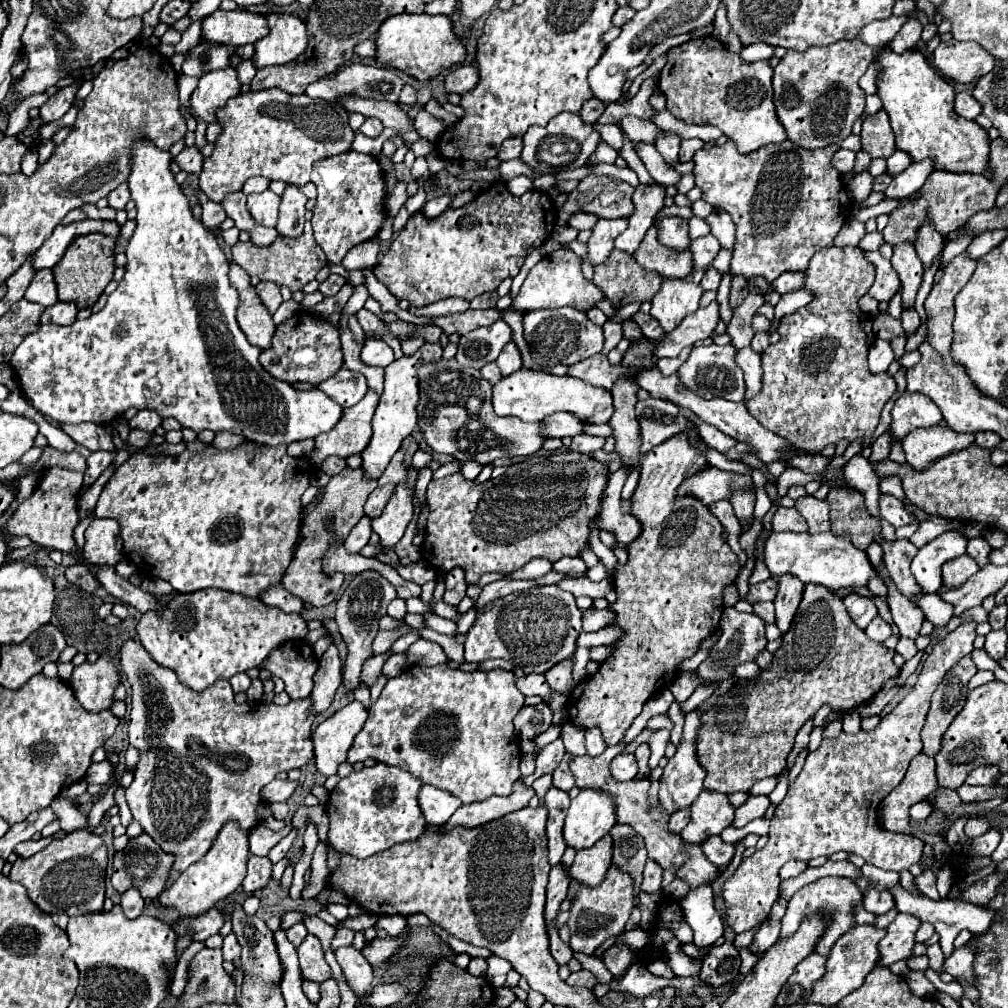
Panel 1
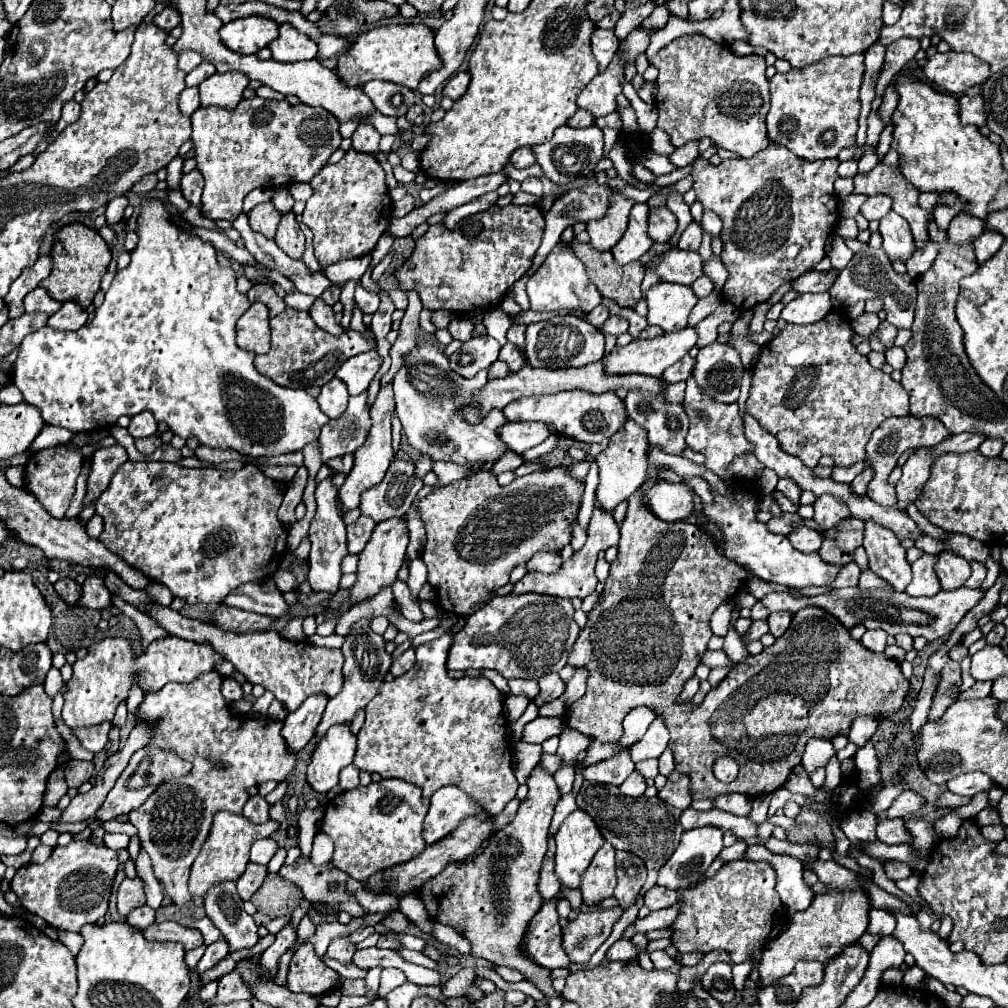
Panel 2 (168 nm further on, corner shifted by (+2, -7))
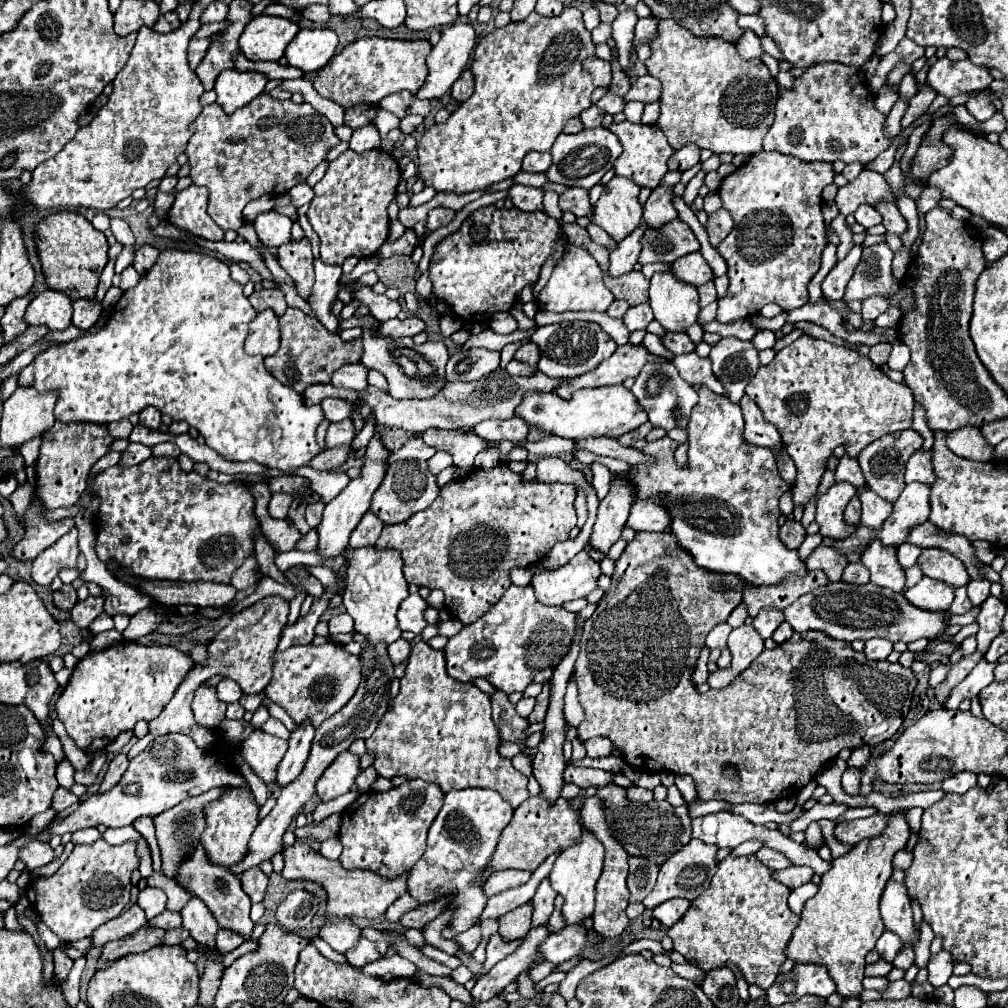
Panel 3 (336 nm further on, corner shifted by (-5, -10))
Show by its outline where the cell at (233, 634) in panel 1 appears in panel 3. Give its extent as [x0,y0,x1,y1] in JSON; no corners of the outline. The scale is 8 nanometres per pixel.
[56,640,192,754]

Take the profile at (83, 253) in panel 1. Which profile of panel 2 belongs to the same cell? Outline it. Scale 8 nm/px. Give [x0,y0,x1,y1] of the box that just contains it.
[41,223,111,309]

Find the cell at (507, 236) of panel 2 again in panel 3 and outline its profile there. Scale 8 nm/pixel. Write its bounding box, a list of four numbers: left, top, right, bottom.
[430,206,566,322]

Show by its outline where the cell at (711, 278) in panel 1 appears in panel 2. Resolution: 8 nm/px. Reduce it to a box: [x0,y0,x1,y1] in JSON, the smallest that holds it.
[691,275,713,297]

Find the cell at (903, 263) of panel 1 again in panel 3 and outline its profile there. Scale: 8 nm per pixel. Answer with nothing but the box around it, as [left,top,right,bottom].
[876,204,908,236]

